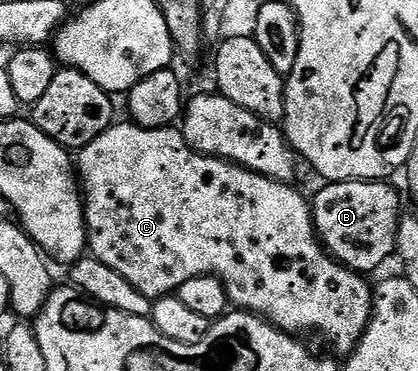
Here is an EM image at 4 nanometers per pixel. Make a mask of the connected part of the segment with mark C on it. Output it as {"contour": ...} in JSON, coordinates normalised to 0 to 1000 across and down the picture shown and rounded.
{"contour":[[[323,332],[304,334],[270,334],[268,345],[234,364],[225,385],[215,385],[187,412],[187,477],[196,491],[201,601],[211,609],[211,671],[218,690],[234,695],[254,720],[273,728],[294,757],[306,760],[333,790],[366,806],[419,792],[435,774],[435,763],[455,763],[455,752],[517,747],[536,768],[548,814],[567,836],[610,844],[615,854],[651,868],[677,898],[701,903],[758,898],[797,941],[792,943],[797,954],[837,957],[852,943],[852,930],[880,887],[890,857],[895,779],[888,765],[880,771],[871,760],[878,755],[864,739],[844,736],[780,679],[763,639],[756,636],[756,606],[746,598],[746,558],[734,528],[727,534],[722,523],[696,509],[701,504],[696,496],[648,488],[641,477],[579,456],[550,434],[531,434],[519,423],[493,423],[483,412],[464,410],[440,380],[438,356],[428,345],[342,348]]]}

